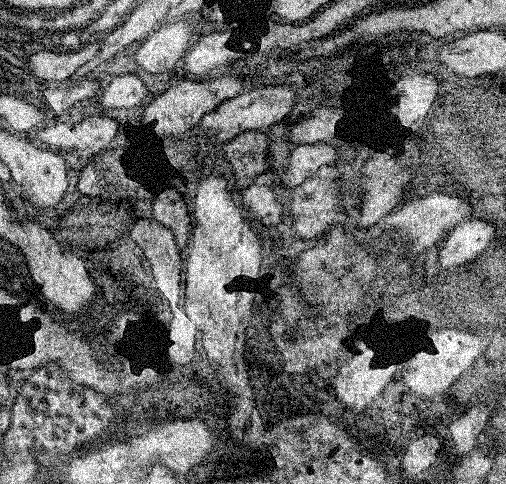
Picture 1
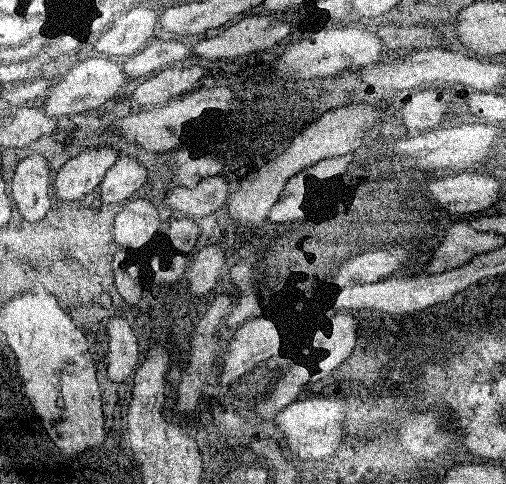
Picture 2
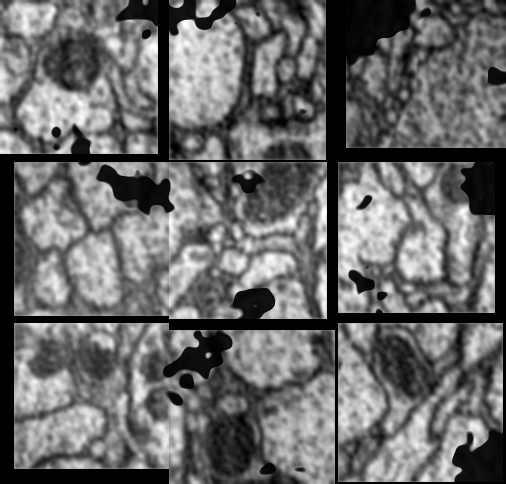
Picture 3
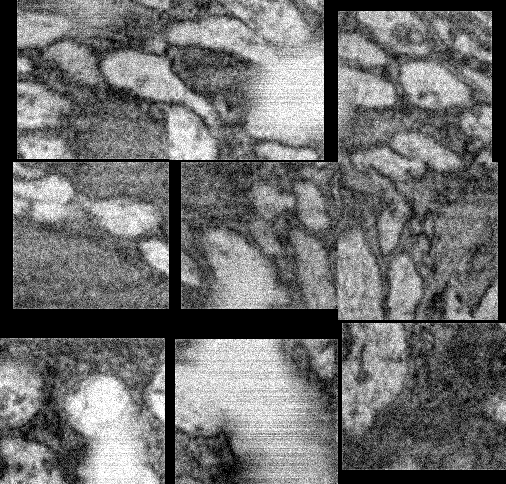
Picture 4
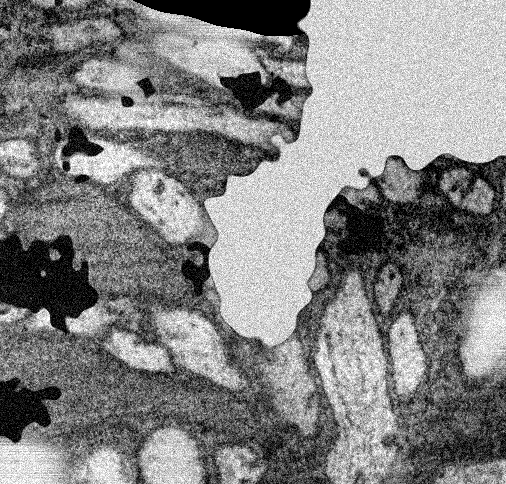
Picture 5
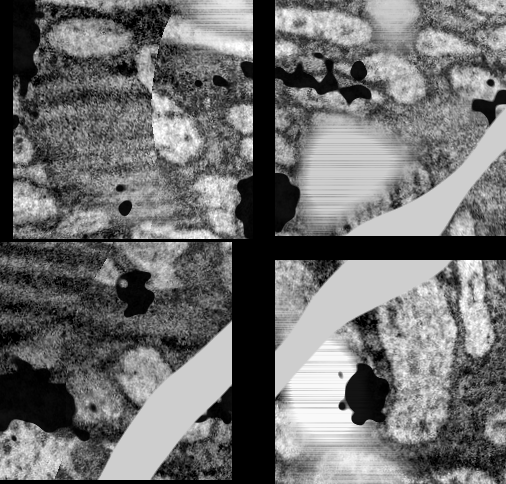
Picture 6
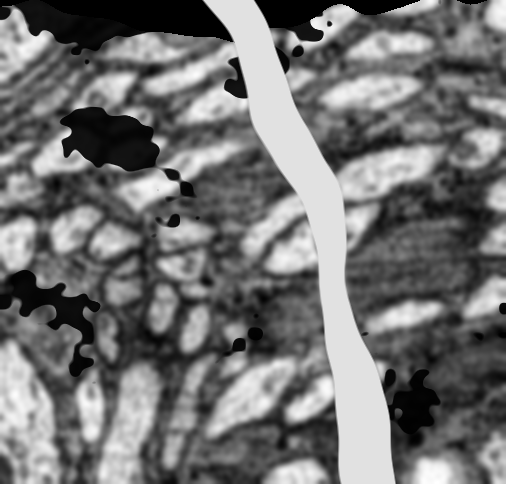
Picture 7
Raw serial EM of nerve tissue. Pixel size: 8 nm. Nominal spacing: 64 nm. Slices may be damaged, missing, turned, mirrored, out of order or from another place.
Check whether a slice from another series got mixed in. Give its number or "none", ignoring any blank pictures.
3

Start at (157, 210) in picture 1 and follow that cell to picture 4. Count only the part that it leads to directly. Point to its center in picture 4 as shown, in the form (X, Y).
(389, 221)

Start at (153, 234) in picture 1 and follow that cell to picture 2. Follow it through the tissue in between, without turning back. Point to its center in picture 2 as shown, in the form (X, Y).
(123, 347)

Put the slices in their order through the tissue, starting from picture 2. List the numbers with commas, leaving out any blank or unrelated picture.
2, 7, 4, 5, 6, 1

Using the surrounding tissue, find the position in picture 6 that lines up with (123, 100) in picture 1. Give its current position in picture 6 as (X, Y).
(429, 47)

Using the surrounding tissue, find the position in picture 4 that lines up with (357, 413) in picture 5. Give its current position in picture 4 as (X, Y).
(366, 327)

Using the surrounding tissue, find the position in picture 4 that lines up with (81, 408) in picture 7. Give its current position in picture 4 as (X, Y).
(409, 303)

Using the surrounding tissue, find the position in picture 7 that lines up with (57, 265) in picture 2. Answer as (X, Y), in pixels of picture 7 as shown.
(39, 330)

